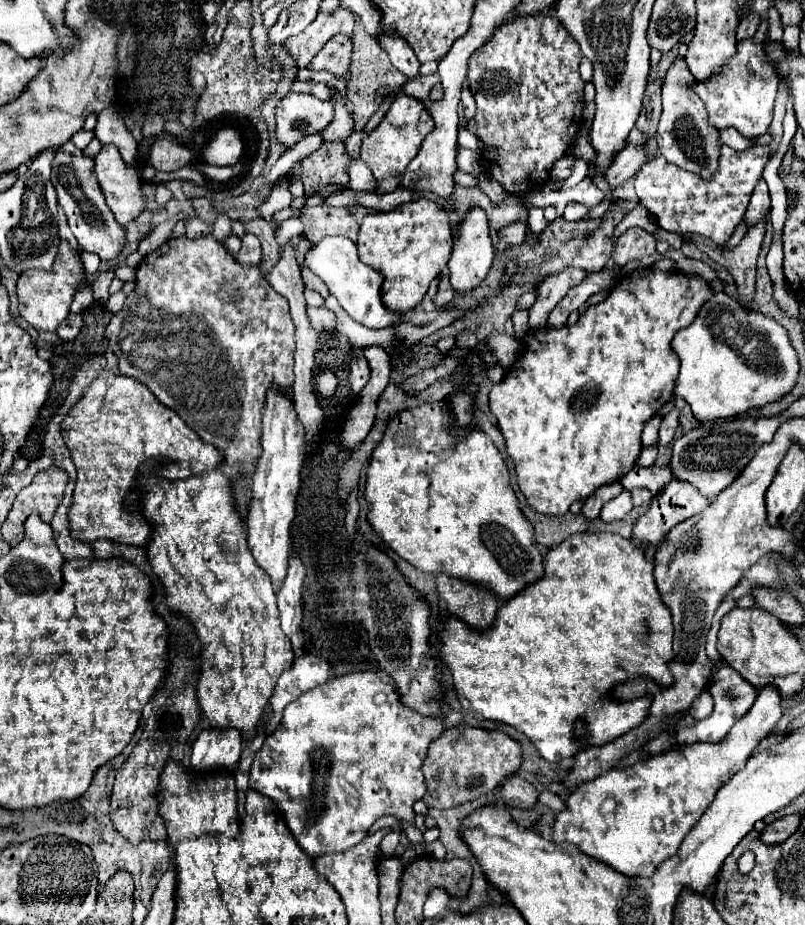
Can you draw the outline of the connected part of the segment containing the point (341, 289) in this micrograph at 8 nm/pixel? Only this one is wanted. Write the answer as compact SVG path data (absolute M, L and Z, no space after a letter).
M341 235L339 237L323 237L319 243L309 247L309 251L305 253L303 267L311 269L329 287L331 295L339 301L339 305L347 311L347 315L353 321L357 321L365 327L381 329L381 327L393 325L399 319L397 313L393 313L393 311L385 309L385 305L381 305L379 287L383 283L383 275L359 261L355 243L349 237L341 237Z

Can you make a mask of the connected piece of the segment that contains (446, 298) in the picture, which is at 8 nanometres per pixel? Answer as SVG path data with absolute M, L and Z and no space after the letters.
M441 273L441 281L439 281L439 289L437 289L437 295L431 299L433 305L437 309L443 309L445 305L449 305L453 301L455 293L451 293L451 285L447 281L447 273Z

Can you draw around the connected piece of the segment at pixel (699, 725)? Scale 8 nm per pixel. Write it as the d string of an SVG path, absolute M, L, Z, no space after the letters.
M725 665L725 667L719 667L713 671L711 679L709 679L709 691L715 699L715 709L713 709L713 715L703 719L703 721L695 721L691 727L685 727L681 731L675 733L677 744L689 745L689 743L697 743L697 741L707 741L707 743L719 743L723 741L723 737L727 735L727 731L735 725L735 721L739 717L743 717L749 707L753 705L755 697L757 697L757 689L745 681L739 673L735 673L733 667Z

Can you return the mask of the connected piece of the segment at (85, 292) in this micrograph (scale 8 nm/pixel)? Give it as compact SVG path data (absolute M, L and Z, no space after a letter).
M83 285L81 289L77 289L75 297L73 297L73 303L71 303L71 311L73 313L81 313L85 307L89 307L93 303L93 291L91 291L91 285Z

